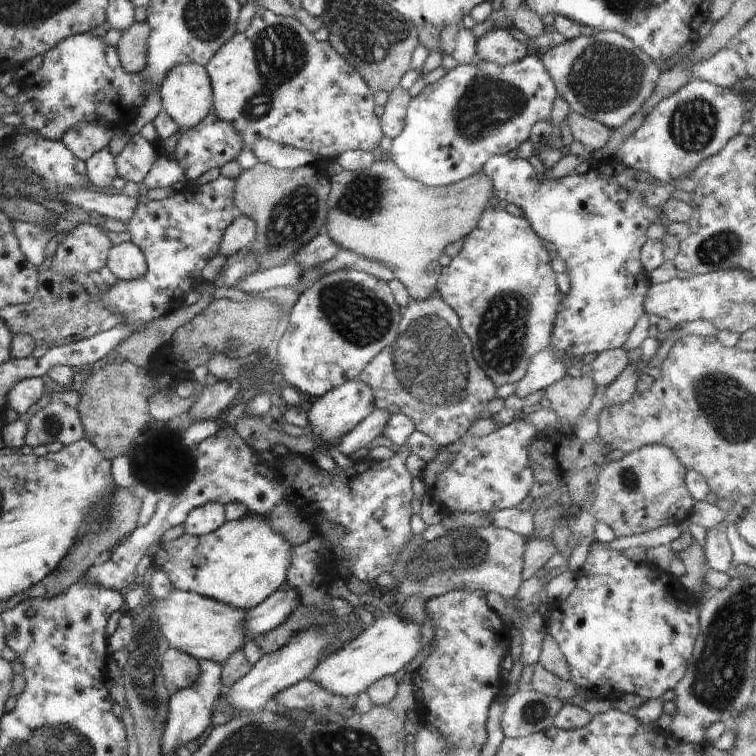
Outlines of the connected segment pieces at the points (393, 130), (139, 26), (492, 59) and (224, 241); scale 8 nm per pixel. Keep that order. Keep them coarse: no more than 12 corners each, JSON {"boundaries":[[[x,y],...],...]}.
{"boundaries":[[[401,86],[389,93],[380,119],[383,134],[402,133],[411,98]],[[135,22],[115,50],[127,74],[145,68],[149,31]],[[499,28],[478,39],[482,61],[507,66],[525,58],[518,34]],[[238,216],[224,232],[219,254],[225,257],[250,248],[255,223]]]}

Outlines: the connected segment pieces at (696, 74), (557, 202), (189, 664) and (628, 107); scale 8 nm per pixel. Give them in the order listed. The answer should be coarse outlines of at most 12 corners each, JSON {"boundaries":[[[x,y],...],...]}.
{"boundaries":[[[732,46],[691,66],[693,79],[732,88],[746,73]],[[492,156],[495,196],[566,265],[548,345],[620,349],[652,285],[655,185],[598,161],[540,177]],[[171,647],[161,664],[170,694],[193,686],[197,659]],[[615,31],[541,58],[581,116],[618,129],[661,72]]]}

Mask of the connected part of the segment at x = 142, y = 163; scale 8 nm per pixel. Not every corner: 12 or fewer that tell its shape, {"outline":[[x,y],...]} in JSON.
{"outline":[[140,134],[115,157],[117,176],[140,184],[157,151]]}

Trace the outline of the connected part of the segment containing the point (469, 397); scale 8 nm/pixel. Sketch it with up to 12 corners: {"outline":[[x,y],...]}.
{"outline":[[438,292],[358,379],[440,447],[497,388]]}

